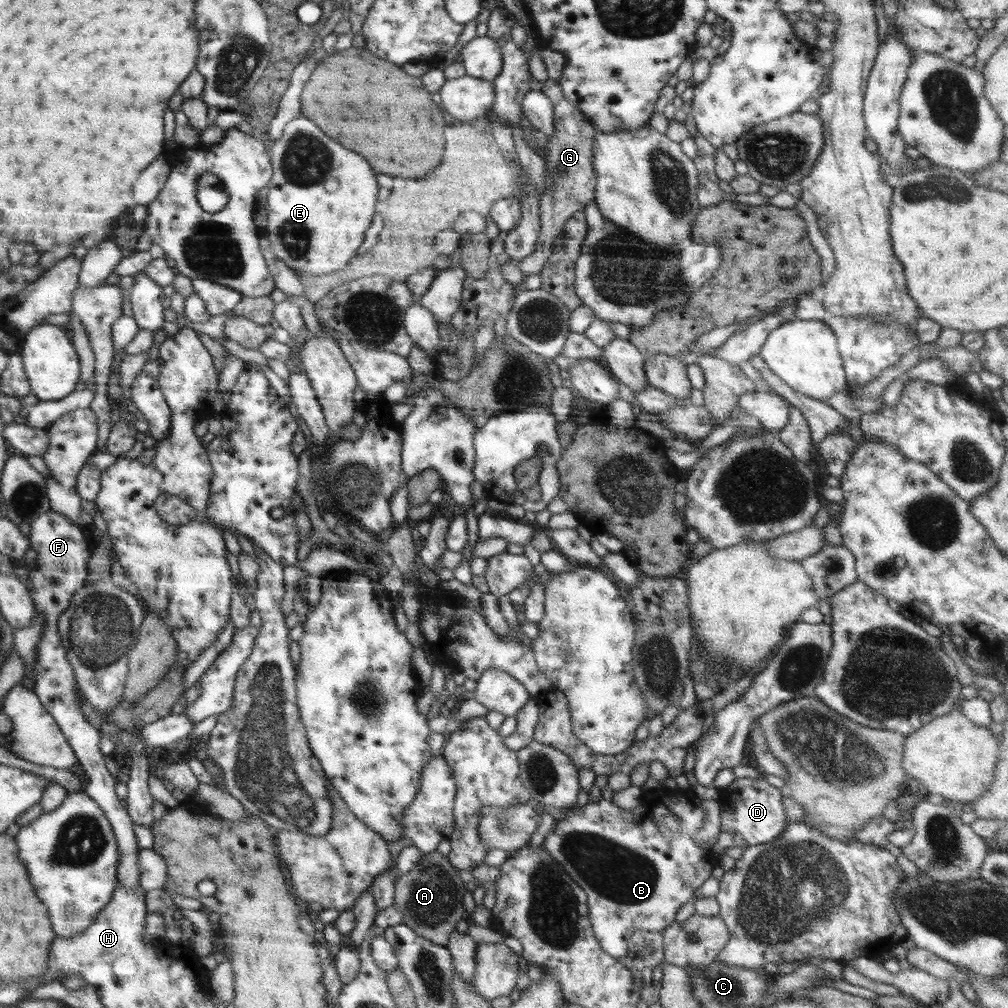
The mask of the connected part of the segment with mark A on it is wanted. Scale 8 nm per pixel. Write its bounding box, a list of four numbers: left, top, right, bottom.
[393,849,466,945]

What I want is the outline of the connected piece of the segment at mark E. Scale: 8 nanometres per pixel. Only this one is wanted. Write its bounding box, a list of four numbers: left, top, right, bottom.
[264,116,378,274]

